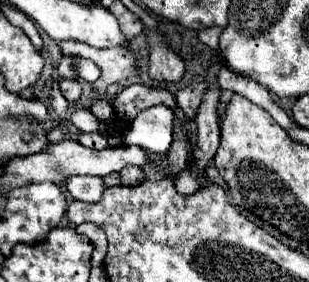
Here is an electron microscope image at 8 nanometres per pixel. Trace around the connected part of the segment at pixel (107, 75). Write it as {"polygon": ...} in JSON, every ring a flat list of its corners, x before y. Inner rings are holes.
{"polygon":[[58,42,58,46,64,54,78,54,82,58,94,60,100,66,102,76,98,82,92,84,92,90,96,96,102,96,110,84,126,80,126,78,138,74,138,70,140,70,138,60,126,46,110,48,110,50,92,48,84,42],[108,52,110,52,110,56,108,56]]}

